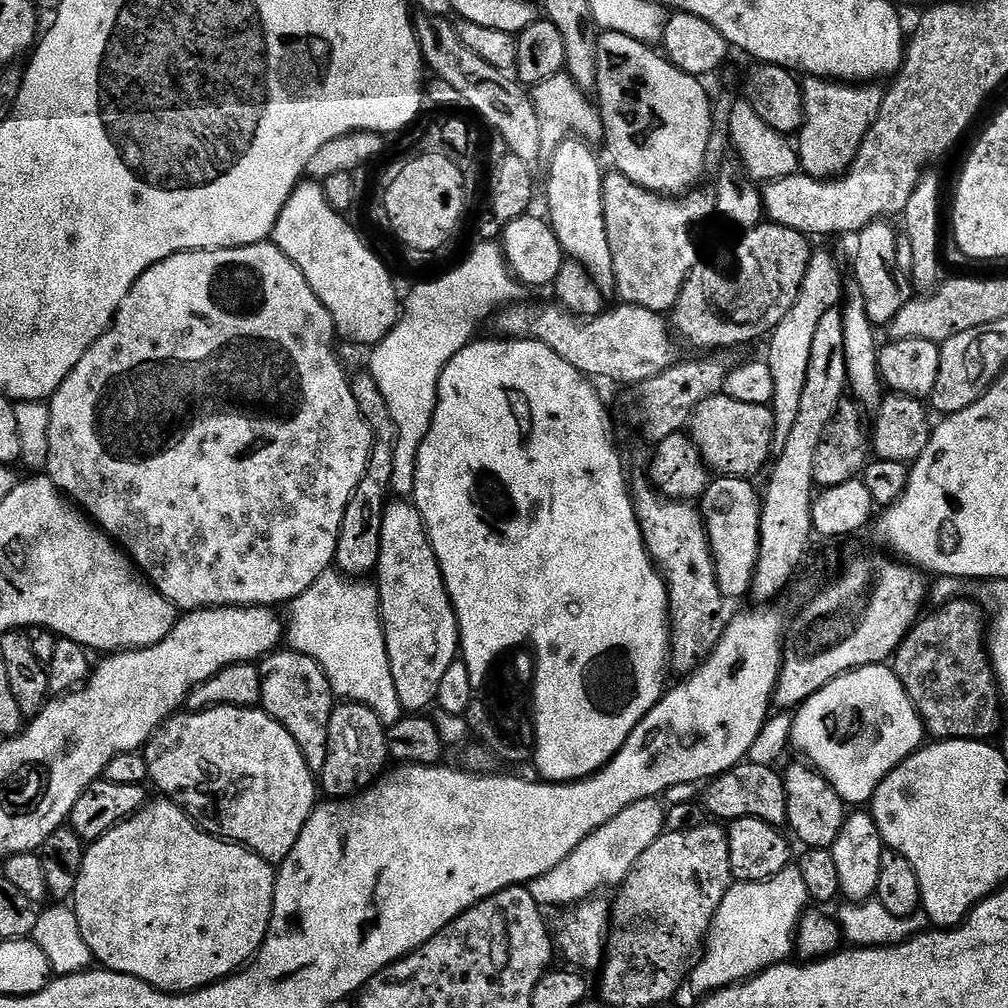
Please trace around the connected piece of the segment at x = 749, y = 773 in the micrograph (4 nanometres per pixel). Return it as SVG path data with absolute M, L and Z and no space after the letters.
M741 762L736 764L732 771L723 772L720 776L707 781L702 792L702 803L707 808L709 817L720 822L758 818L767 824L787 825L786 786L783 775L779 771L776 773L776 771L777 769L773 766L758 766L757 764Z

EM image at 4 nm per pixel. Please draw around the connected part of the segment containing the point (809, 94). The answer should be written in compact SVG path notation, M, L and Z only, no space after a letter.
M808 78L802 84L804 90L804 125L799 130L798 155L803 175L835 178L848 171L862 146L870 126L876 121L878 110L884 101L885 89L880 86L857 86L852 82L833 82L828 78Z

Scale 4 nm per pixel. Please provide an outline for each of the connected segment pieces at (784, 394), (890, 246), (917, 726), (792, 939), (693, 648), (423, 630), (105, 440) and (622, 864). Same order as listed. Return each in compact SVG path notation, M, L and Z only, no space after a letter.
M813 251L802 290L794 301L794 306L790 306L790 314L786 314L786 318L782 318L782 322L778 322L778 326L767 337L766 363L770 366L770 378L774 378L774 398L770 405L774 418L773 457L782 454L786 438L790 438L790 430L794 430L798 406L802 406L802 390L806 390L806 370L810 370L810 350L814 347L814 333L818 331L818 322L822 322L822 317L830 314L830 310L841 307L845 292L846 280L840 277L839 262L828 252Z
M876 220L866 226L855 237L856 240L856 276L854 283L862 290L862 298L866 302L866 314L873 326L886 326L906 306L910 299L910 280L902 270L896 268L889 258L895 254L897 229L892 229L891 223Z
M887 663L871 664L834 678L822 690L795 709L792 717L794 748L808 755L807 763L822 773L840 799L848 806L864 806L871 801L882 781L906 758L910 758L926 740L924 721L916 711L914 702Z
M796 866L783 868L777 876L762 882L733 883L712 919L706 947L690 973L690 988L692 984L693 990L700 992L699 994L719 992L721 988L729 988L731 984L742 984L745 980L752 979L765 968L785 963L791 957L788 955L791 952L793 954L797 947L797 929L801 917L809 907L807 904L810 904L810 897L806 890L806 878L802 878L800 869Z
M647 475L632 476L630 480L630 491L632 499L636 506L636 517L640 519L640 528L644 532L644 545L648 548L648 554L652 557L652 563L660 569L660 575L664 577L665 584L668 585L668 601L670 603L670 664L673 669L684 672L680 674L691 674L696 671L698 665L707 660L710 653L716 649L720 636L724 633L726 627L726 615L724 616L724 604L726 605L726 597L721 594L720 587L716 581L716 559L712 557L712 547L708 544L708 530L704 526L704 517L697 505L692 502L683 500L669 500L667 496L663 496L653 485L651 479Z
M396 498L385 507L380 535L380 563L378 565L380 589L380 621L384 623L386 650L390 658L390 670L394 674L394 686L398 690L400 704L405 713L420 714L424 708L436 704L438 686L446 670L458 658L460 652L460 627L456 624L456 611L444 584L444 571L436 557L436 551L428 537L428 528L415 503Z
M261 242L258 244L247 244L245 248L201 248L199 252L179 252L146 270L134 282L130 294L122 302L122 306L116 312L116 318L111 326L106 329L82 354L82 362L70 370L66 382L58 386L58 390L50 398L48 413L50 414L50 424L46 433L46 452L48 448L48 469L46 475L61 493L73 505L79 506L107 535L116 541L117 545L130 557L137 569L146 577L147 583L157 588L166 599L175 604L180 610L195 610L198 608L230 608L233 606L280 606L287 605L294 598L298 598L314 582L318 582L320 575L329 571L333 567L336 559L336 548L340 545L340 527L342 518L346 514L346 506L358 490L358 482L362 482L362 474L366 474L368 469L368 459L372 453L372 431L364 415L358 410L358 402L354 402L352 385L349 373L344 373L344 368L340 365L340 360L336 357L336 340L338 333L332 324L330 314L326 306L314 294L310 282L302 274L302 270L276 244L271 242Z
M657 797L640 799L616 814L594 834L583 839L552 870L532 880L528 885L531 897L542 908L564 908L597 895L597 891L602 888L619 887L632 872L638 858L664 834L665 830L666 810L663 803Z

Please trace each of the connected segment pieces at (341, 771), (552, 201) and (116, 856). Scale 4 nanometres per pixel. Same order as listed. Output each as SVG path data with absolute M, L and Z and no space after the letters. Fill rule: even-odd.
M340 702L332 709L328 727L326 762L320 769L320 786L327 797L345 799L359 795L378 780L389 763L386 726L365 704Z
M569 138L556 147L551 153L552 165L548 168L548 213L546 219L551 224L558 242L562 246L565 257L569 260L577 260L594 278L600 293L605 298L617 295L616 274L614 272L614 258L610 254L610 238L606 238L606 218L602 206L602 190L604 189L605 169L600 169L600 160L592 153L588 144L583 144L583 139Z
M153 799L145 804L129 820L123 820L106 835L99 836L97 840L87 845L84 859L80 861L80 870L76 874L76 885L70 897L70 907L76 913L82 938L86 940L86 946L90 946L93 961L97 965L103 966L109 972L121 972L138 978L150 987L157 988L159 992L173 994L196 992L199 988L205 988L207 984L216 984L239 972L262 946L272 917L277 869L261 858L257 852L251 852L244 845L234 844L231 840L221 840L219 836L211 836L210 833L202 831L195 820L171 799L159 799Z

